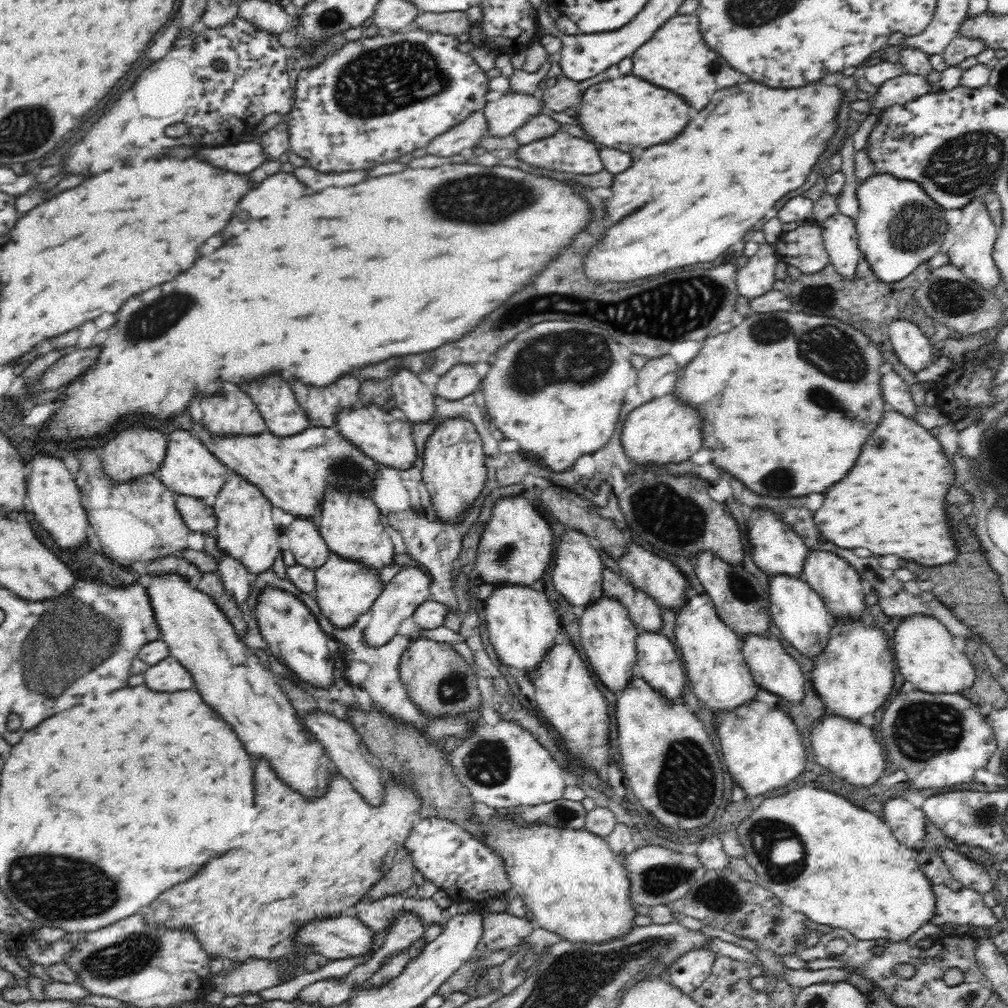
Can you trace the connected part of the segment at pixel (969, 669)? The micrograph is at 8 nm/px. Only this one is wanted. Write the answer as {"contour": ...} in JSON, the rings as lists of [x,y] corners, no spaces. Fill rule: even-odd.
{"contour":[[[918,613],[902,618],[894,635],[894,658],[904,680],[910,680],[918,690],[928,693],[960,693],[974,684],[974,666],[968,656],[954,645],[954,635],[942,621]]]}

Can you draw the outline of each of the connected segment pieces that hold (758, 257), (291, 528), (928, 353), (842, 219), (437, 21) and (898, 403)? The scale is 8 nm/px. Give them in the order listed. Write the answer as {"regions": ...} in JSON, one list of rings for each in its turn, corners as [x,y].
{"regions":[[[[760,243],[757,252],[748,259],[748,262],[736,270],[736,286],[739,294],[744,297],[754,298],[763,296],[769,292],[776,282],[776,264],[780,262],[778,253],[776,253],[775,243]]],[[[295,517],[282,530],[288,536],[289,549],[295,557],[296,565],[316,570],[327,562],[331,552],[316,521]]],[[[894,320],[889,325],[889,338],[900,362],[917,373],[934,362],[930,337],[910,320]]],[[[837,212],[821,222],[819,227],[829,263],[844,279],[851,279],[862,258],[855,219]]],[[[467,11],[452,12],[423,12],[414,16],[412,26],[418,29],[426,29],[430,32],[446,33],[447,35],[458,36],[463,32],[470,32],[474,29],[470,23]]],[[[891,372],[884,374],[880,378],[880,389],[882,389],[882,399],[888,410],[894,410],[907,417],[914,417],[916,414],[916,404],[912,399],[912,394],[902,376]]]]}

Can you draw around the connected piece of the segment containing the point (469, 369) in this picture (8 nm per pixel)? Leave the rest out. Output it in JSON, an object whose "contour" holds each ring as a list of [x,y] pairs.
{"contour":[[[456,364],[446,374],[440,375],[434,390],[438,395],[448,400],[458,400],[469,394],[478,392],[482,378],[470,364]]]}

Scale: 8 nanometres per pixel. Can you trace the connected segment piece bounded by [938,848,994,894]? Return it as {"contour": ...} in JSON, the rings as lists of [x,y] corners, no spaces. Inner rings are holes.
{"contour":[[[940,848],[938,854],[944,859],[951,875],[964,887],[972,888],[982,894],[994,888],[990,875],[981,863],[954,852],[952,848]]]}

